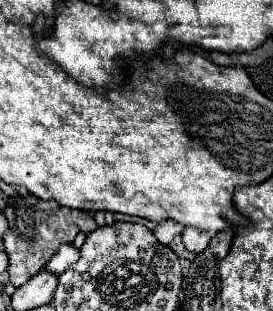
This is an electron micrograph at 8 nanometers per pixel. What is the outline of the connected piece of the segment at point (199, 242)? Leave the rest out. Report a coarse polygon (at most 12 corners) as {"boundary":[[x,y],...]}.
{"boundary":[[185,227],[183,243],[187,251],[207,249],[211,235],[195,227]]}

